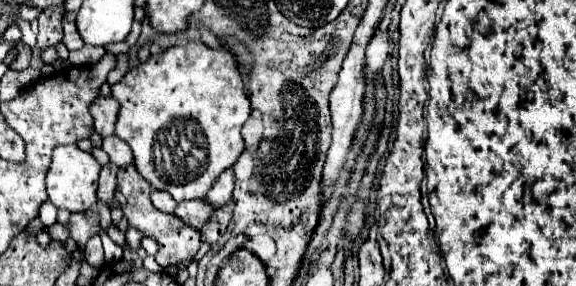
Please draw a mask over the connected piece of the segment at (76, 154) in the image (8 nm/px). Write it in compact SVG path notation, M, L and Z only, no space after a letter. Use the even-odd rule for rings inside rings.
M66 144L66 146L54 148L50 172L48 172L48 176L46 176L48 200L50 200L58 210L86 212L92 204L96 204L98 172L100 172L100 164L96 162L96 158L94 158L92 154L88 154L88 152L82 152L76 144Z

